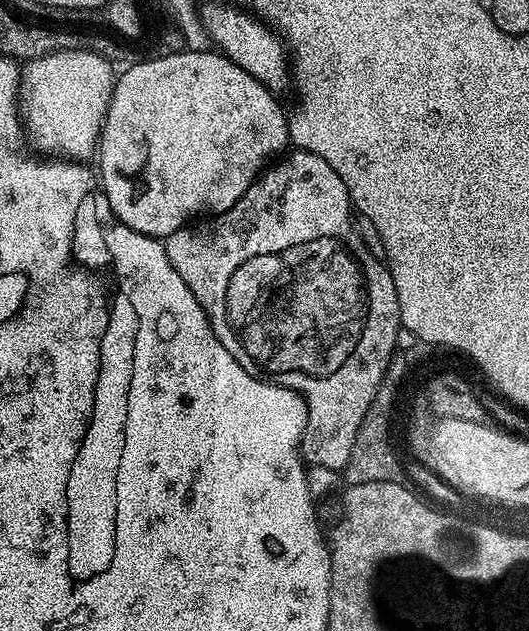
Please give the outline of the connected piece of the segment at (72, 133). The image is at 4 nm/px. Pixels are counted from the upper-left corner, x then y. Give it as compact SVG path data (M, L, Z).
M69 50L54 52L36 60L26 61L21 72L21 119L26 139L40 148L40 153L51 158L66 158L72 162L87 162L96 155L103 123L111 105L117 72L112 61L101 58L96 52Z

